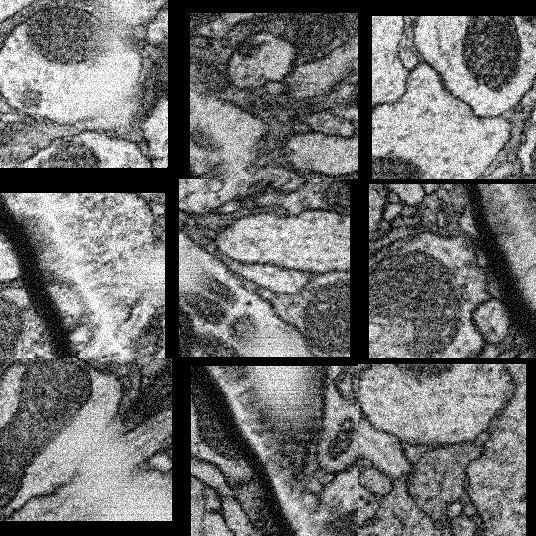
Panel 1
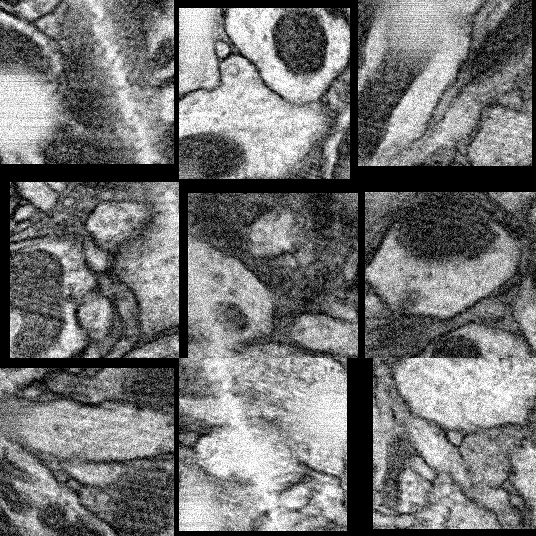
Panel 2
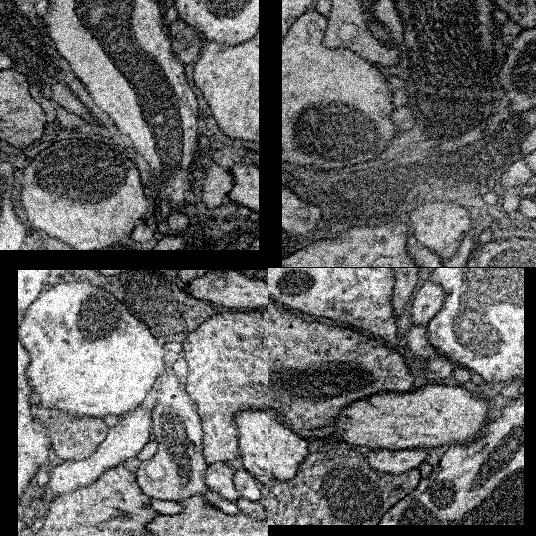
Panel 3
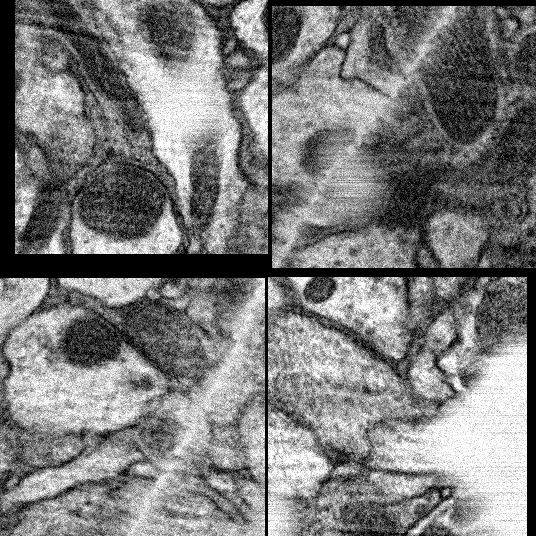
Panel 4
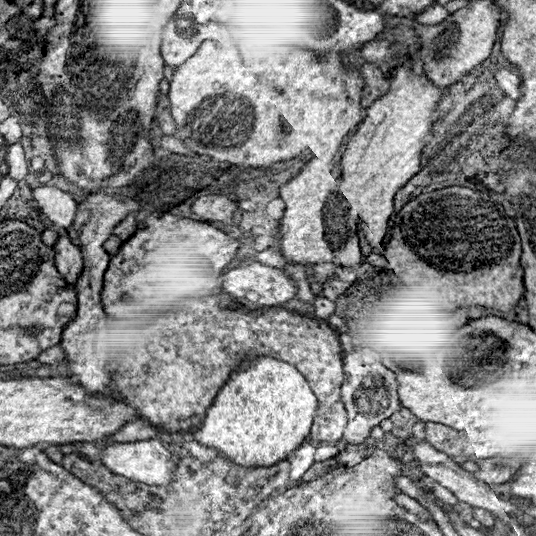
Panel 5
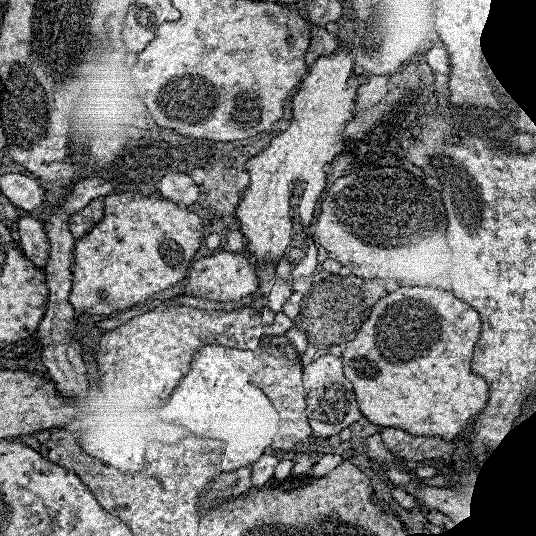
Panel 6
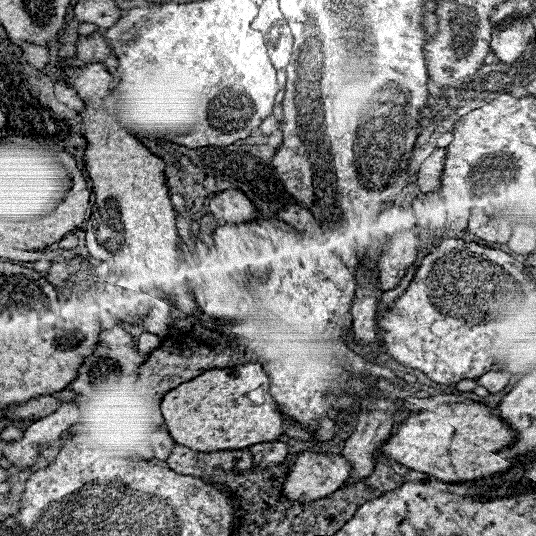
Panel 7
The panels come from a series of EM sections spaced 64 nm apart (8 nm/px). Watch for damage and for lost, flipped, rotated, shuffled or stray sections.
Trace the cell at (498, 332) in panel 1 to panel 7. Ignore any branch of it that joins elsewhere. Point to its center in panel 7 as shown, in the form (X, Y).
(403, 250)

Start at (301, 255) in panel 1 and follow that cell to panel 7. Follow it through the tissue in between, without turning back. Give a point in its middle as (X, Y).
(459, 445)

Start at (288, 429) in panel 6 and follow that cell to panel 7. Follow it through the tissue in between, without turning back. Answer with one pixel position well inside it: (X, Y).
(299, 378)

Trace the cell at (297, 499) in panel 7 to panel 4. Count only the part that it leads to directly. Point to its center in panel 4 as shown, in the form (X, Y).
(396, 487)

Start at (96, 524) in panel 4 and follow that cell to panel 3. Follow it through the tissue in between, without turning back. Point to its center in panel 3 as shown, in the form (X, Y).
(113, 508)

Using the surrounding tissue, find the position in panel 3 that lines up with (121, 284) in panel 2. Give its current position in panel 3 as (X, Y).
(405, 281)

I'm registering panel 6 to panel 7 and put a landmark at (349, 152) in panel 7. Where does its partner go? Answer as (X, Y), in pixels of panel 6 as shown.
(53, 122)

